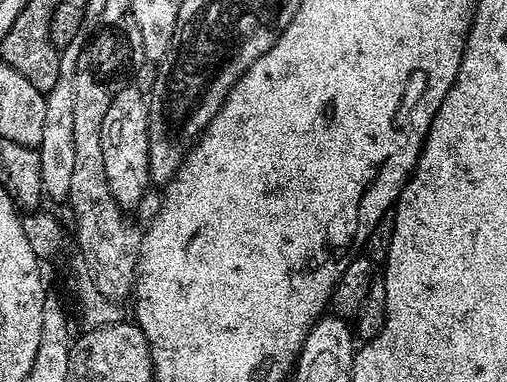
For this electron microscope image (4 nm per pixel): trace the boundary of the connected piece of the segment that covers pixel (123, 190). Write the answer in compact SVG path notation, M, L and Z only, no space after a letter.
M134 85L123 87L112 94L109 113L105 113L105 121L101 129L101 151L105 161L105 177L113 197L124 212L138 205L152 186L149 169L149 99Z

